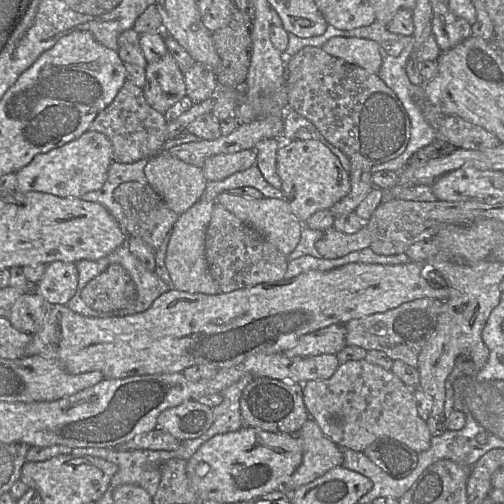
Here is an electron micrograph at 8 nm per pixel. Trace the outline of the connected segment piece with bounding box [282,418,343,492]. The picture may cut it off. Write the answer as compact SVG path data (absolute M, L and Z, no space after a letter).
M309 418L296 435L301 443L303 457L299 467L282 487L288 492L343 464L341 448L322 432L313 419Z

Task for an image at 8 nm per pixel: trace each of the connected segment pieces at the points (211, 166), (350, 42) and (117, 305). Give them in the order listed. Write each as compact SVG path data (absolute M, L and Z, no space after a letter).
M255 149L230 154L218 154L208 158L201 168L208 182L221 181L232 174L244 171L256 164Z
M336 36L322 47L326 53L377 74L382 59L376 42L355 37Z
M111 264L87 283L81 297L96 311L113 311L134 304L137 290L124 267L120 264Z

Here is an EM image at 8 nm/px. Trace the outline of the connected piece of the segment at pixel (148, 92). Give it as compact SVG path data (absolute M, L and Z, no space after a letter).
M169 51L160 60L148 63L145 74L143 94L156 111L164 114L186 96L184 73Z

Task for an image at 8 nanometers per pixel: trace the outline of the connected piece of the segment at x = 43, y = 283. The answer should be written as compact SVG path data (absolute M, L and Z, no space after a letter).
M55 261L47 264L42 279L32 287L49 306L66 305L76 293L78 280L79 274L75 263Z

